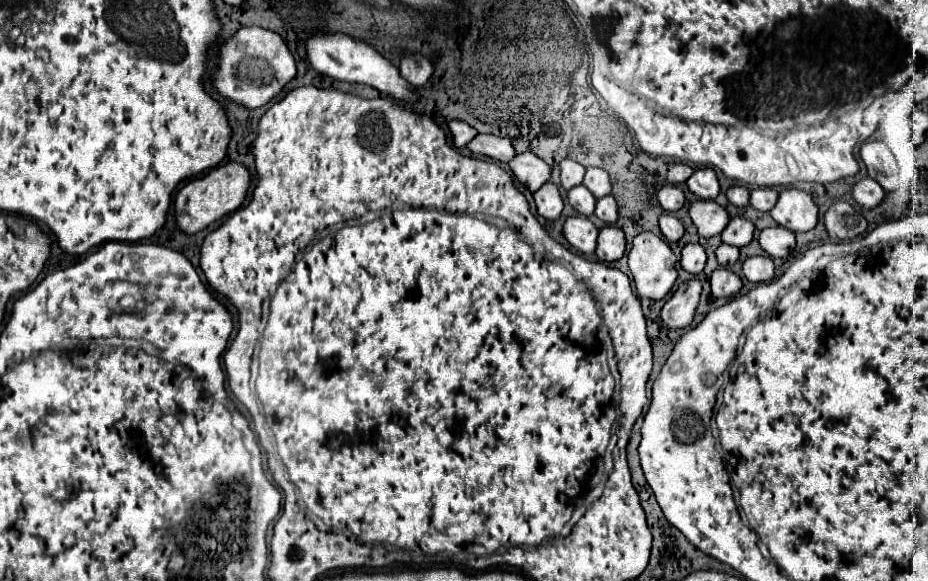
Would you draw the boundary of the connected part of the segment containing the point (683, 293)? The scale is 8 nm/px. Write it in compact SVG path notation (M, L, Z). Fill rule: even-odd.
M690 280L686 284L682 284L662 308L660 318L662 318L664 326L668 326L668 328L688 328L694 320L694 312L696 312L696 306L698 306L700 292L702 292L700 280Z

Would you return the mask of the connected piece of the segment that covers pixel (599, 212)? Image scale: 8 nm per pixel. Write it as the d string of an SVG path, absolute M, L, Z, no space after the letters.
M614 196L600 198L598 204L596 204L596 212L594 214L606 224L616 224L616 220L618 220L618 204L616 204Z

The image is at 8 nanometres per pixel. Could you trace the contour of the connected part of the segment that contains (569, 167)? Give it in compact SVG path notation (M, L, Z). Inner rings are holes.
M562 160L560 162L560 182L564 190L572 190L574 186L582 184L586 168L574 160Z

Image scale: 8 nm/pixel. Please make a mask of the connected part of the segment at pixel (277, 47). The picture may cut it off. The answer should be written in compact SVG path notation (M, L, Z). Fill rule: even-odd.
M250 26L240 28L234 38L222 46L222 58L218 62L218 72L214 76L214 86L218 94L230 98L246 108L260 108L270 102L296 74L296 60L280 34Z

